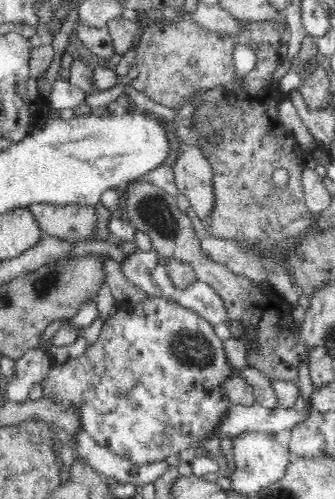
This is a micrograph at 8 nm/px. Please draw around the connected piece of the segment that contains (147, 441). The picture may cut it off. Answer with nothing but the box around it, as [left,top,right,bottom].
[41,293,278,465]

